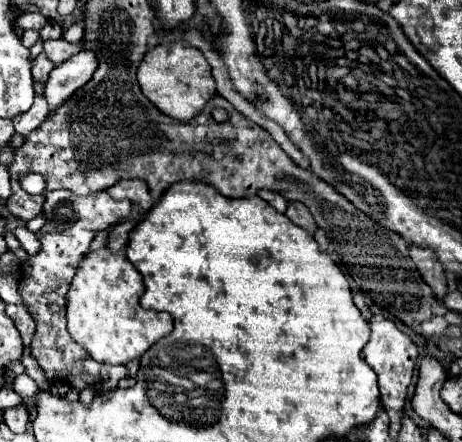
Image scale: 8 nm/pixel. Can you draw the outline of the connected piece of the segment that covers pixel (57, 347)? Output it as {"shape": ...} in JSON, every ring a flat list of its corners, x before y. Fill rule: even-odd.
{"shape":[[50,191,44,201,44,227,36,233,40,241,40,253,28,257,28,263,22,265,18,293,24,305,30,309,32,319,36,321,36,333,32,337,32,355,42,367,46,379,74,379,76,389,84,389,92,385,92,391,114,391,120,379,130,377,124,365,106,365,94,361,88,351,84,351,66,329,66,293,68,285,76,273,78,263,88,253,88,247,96,233,102,229,124,221,130,215,128,199,112,199,108,191,96,191,86,197,78,197,70,191],[108,383,108,385,98,385]]}

